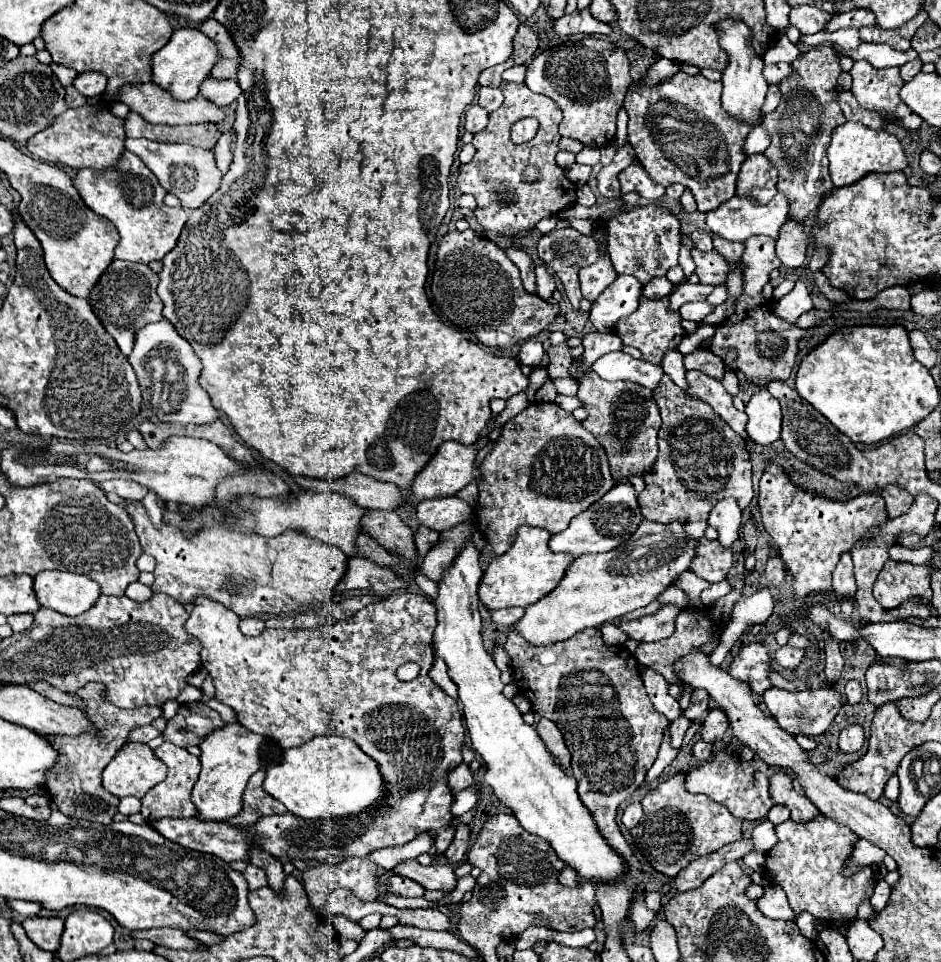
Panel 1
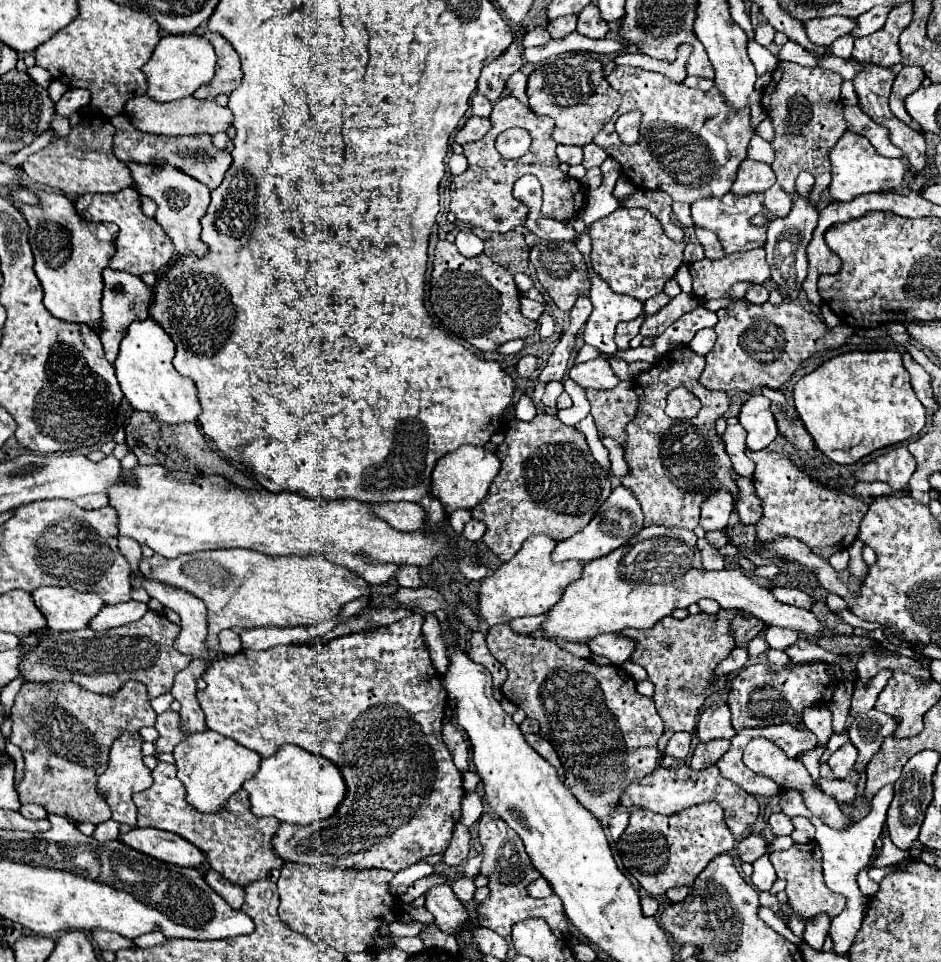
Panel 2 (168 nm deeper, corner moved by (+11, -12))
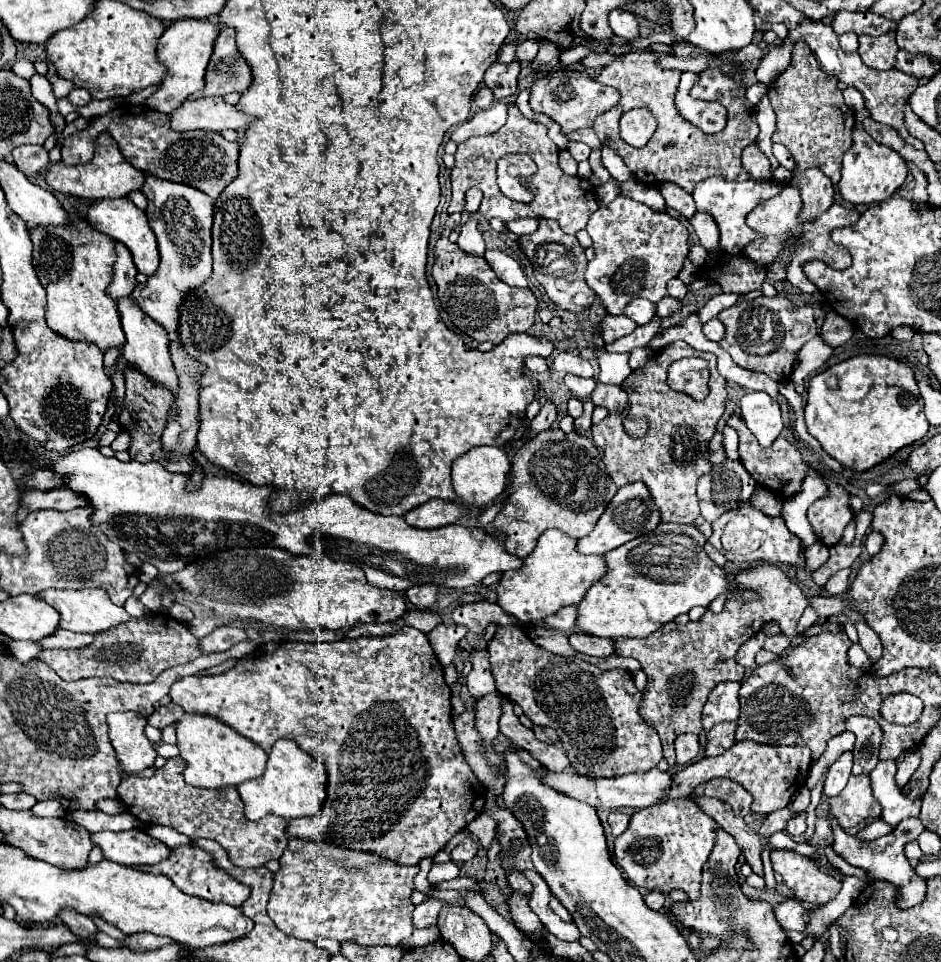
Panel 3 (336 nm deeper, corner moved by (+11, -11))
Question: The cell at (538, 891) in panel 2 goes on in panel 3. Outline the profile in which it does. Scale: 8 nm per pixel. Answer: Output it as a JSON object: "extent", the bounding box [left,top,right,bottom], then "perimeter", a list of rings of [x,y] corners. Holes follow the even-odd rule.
{"extent":[507,872,533,894],"perimeter":[[[509,872],[509,874],[507,874],[507,880],[509,880],[509,884],[511,884],[517,892],[523,892],[523,894],[531,894],[531,892],[533,892],[533,884],[531,884],[521,872]]]}

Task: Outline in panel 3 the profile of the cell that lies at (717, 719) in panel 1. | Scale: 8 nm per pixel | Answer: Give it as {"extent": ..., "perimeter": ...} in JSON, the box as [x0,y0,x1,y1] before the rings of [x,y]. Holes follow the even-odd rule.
{"extent":[703,682,739,732],"perimeter":[[[721,682],[709,694],[709,700],[703,708],[703,728],[705,732],[711,730],[715,724],[721,722],[735,722],[739,716],[739,682]]]}

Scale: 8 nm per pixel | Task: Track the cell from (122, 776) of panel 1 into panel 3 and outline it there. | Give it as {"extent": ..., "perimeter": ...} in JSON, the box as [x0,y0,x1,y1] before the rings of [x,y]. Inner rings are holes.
{"extent":[109,712,157,776],"perimeter":[[[115,712],[109,714],[109,738],[117,752],[117,760],[123,774],[135,776],[145,768],[153,766],[157,756],[153,742],[147,740],[143,728],[147,718],[137,712]]]}

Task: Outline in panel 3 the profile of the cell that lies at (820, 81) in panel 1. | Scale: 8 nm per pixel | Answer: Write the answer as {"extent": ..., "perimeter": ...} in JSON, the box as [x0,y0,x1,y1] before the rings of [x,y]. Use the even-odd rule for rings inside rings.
{"extent":[767,42,855,184],"perimeter":[[[797,42],[789,68],[769,86],[767,94],[777,114],[777,130],[773,134],[773,142],[787,146],[795,160],[793,172],[819,168],[825,176],[831,178],[833,184],[839,182],[841,156],[853,144],[851,132],[855,126],[855,112],[845,106],[837,84],[837,78],[821,72],[811,50],[803,42]]]}

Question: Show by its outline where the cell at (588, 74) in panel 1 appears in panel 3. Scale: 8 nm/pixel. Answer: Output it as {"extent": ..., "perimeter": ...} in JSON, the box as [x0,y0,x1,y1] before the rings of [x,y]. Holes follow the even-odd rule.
{"extent":[529,68,619,136],"perimeter":[[[559,68],[559,70],[549,72],[547,76],[533,82],[529,104],[535,112],[543,112],[551,120],[555,120],[561,126],[561,132],[565,136],[569,136],[575,130],[593,126],[593,122],[599,114],[603,114],[605,110],[611,110],[613,106],[617,106],[617,100],[619,100],[619,94],[617,94],[615,88],[601,86],[595,78],[585,76],[579,70]]]}

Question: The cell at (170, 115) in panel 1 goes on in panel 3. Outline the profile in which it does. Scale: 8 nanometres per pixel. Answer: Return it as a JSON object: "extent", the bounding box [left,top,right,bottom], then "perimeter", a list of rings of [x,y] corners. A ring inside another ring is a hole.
{"extent":[169,96,253,132],"perimeter":[[[209,96],[201,100],[185,100],[173,114],[169,114],[169,126],[173,130],[213,130],[221,132],[233,128],[243,132],[253,118],[237,112],[235,106],[227,104],[219,96]]]}

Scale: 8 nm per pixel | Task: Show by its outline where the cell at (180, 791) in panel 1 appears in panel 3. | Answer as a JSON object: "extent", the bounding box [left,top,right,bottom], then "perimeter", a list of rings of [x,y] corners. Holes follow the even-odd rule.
{"extent":[117,756,287,868],"perimeter":[[[175,756],[171,760],[165,762],[165,766],[161,766],[151,778],[137,778],[137,776],[125,776],[117,788],[117,798],[125,804],[125,808],[133,812],[133,816],[137,816],[141,822],[149,822],[149,824],[161,824],[161,826],[171,826],[177,832],[189,836],[189,838],[209,838],[219,842],[225,852],[229,854],[229,860],[239,866],[239,868],[261,868],[265,866],[269,860],[279,860],[281,854],[287,848],[287,820],[275,814],[265,816],[263,820],[251,822],[245,818],[243,808],[245,804],[241,802],[241,796],[237,792],[235,786],[227,786],[221,790],[201,790],[201,788],[193,788],[189,784],[183,782],[181,770],[185,768],[185,762]]]}

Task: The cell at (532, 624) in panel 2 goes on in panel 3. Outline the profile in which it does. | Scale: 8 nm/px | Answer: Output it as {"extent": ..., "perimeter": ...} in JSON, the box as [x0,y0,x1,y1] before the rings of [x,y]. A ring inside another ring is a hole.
{"extent":[543,606,575,636],"perimeter":[[[575,606],[561,608],[557,614],[545,618],[543,626],[551,628],[551,630],[559,630],[559,632],[569,636],[573,632],[573,628],[575,628]]]}

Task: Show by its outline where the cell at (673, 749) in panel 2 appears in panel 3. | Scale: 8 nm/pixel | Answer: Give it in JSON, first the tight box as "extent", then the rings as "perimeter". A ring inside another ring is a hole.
{"extent":[675,734,699,764],"perimeter":[[[681,734],[675,740],[677,764],[689,764],[699,752],[699,738],[695,734]]]}

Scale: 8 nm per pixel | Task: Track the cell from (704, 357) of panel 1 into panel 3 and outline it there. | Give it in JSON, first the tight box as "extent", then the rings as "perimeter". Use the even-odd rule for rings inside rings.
{"extent":[591,340,727,524],"perimeter":[[[677,340],[663,350],[659,350],[643,368],[633,370],[629,378],[621,384],[629,396],[629,418],[647,420],[649,430],[643,438],[631,438],[623,428],[623,422],[617,414],[609,414],[601,424],[591,428],[595,446],[603,450],[603,462],[609,476],[617,486],[629,482],[643,482],[655,506],[661,510],[661,522],[675,524],[693,524],[699,518],[697,504],[697,480],[703,474],[709,474],[709,442],[717,430],[717,422],[727,406],[725,380],[717,372],[717,356],[711,352],[699,352],[687,342]],[[685,356],[699,356],[709,362],[709,396],[705,400],[693,400],[687,394],[675,392],[667,384],[667,368]]]}

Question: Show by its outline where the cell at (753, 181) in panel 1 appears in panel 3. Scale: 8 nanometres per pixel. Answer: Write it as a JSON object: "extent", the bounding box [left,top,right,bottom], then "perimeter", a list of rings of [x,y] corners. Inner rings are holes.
{"extent":[743,144,771,180],"perimeter":[[[751,144],[743,150],[743,168],[753,180],[769,180],[771,178],[771,162],[769,158],[757,148],[757,144]]]}

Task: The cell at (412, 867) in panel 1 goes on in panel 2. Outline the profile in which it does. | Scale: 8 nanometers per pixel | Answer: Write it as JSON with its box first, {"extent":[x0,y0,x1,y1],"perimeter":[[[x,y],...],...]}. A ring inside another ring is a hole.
{"extent":[425,885,469,935],"perimeter":[[[449,885],[433,887],[433,891],[427,891],[425,907],[435,917],[435,925],[447,935],[463,933],[465,925],[469,923],[467,909],[455,897],[455,893],[453,893],[453,889]]]}

